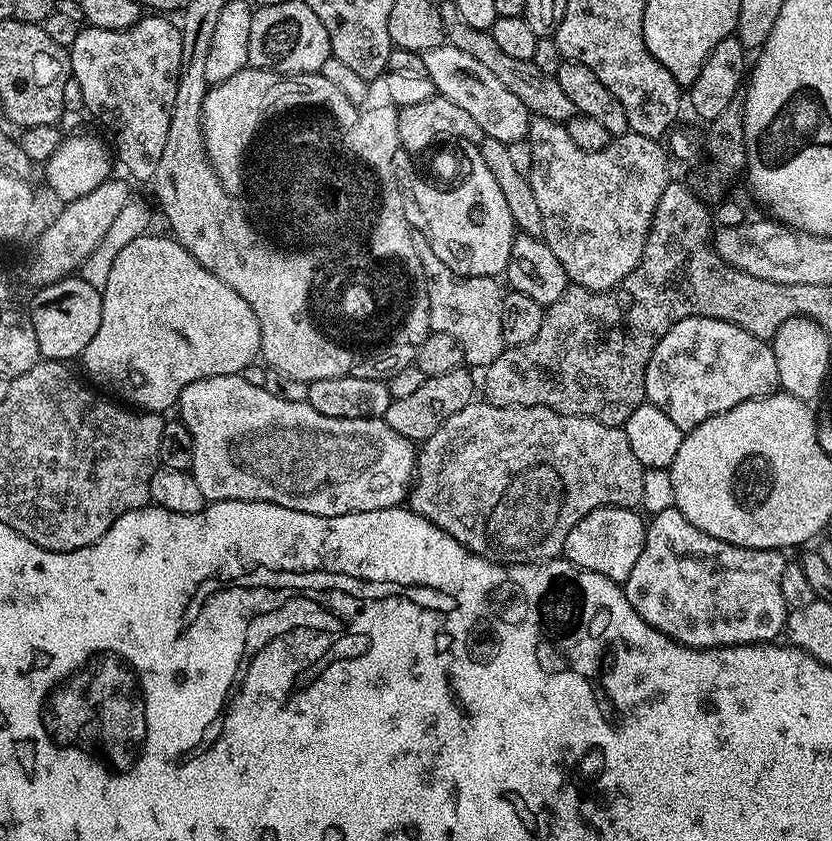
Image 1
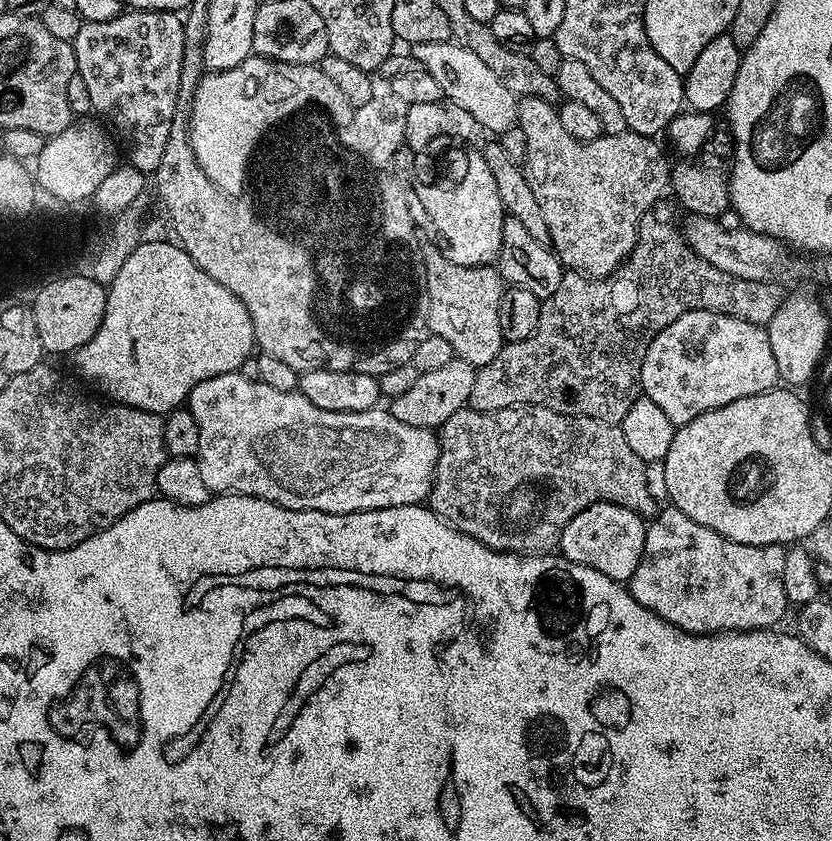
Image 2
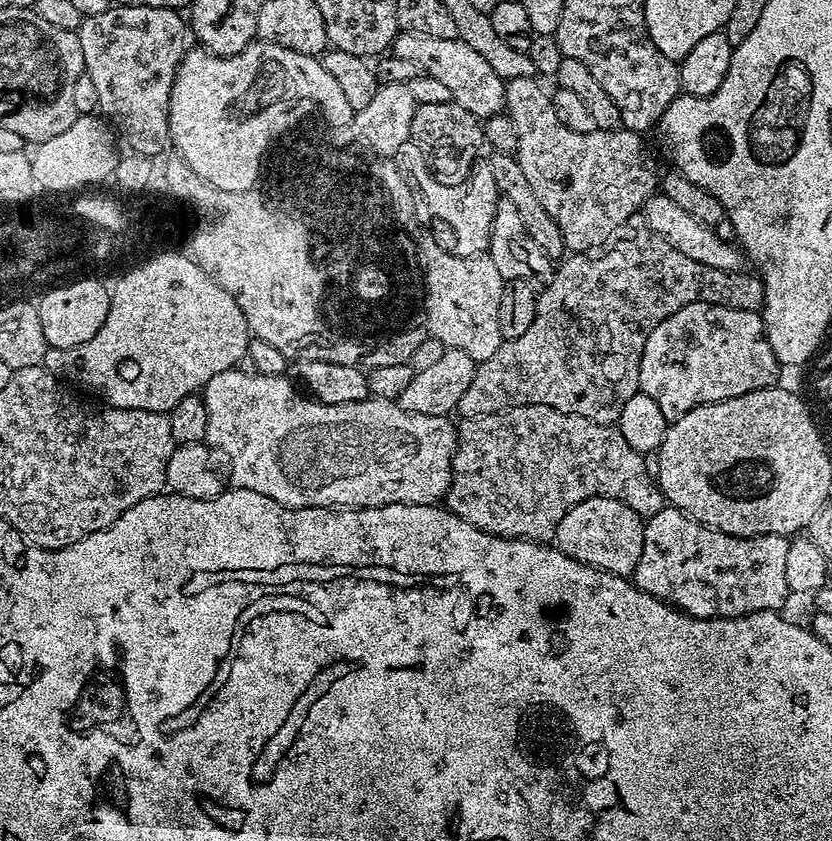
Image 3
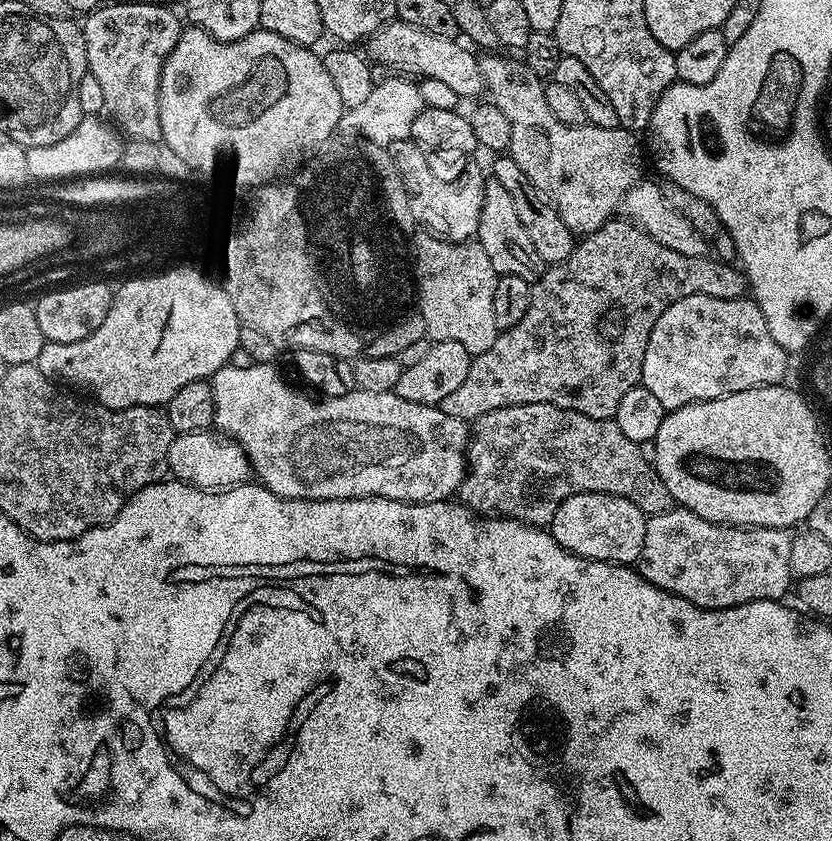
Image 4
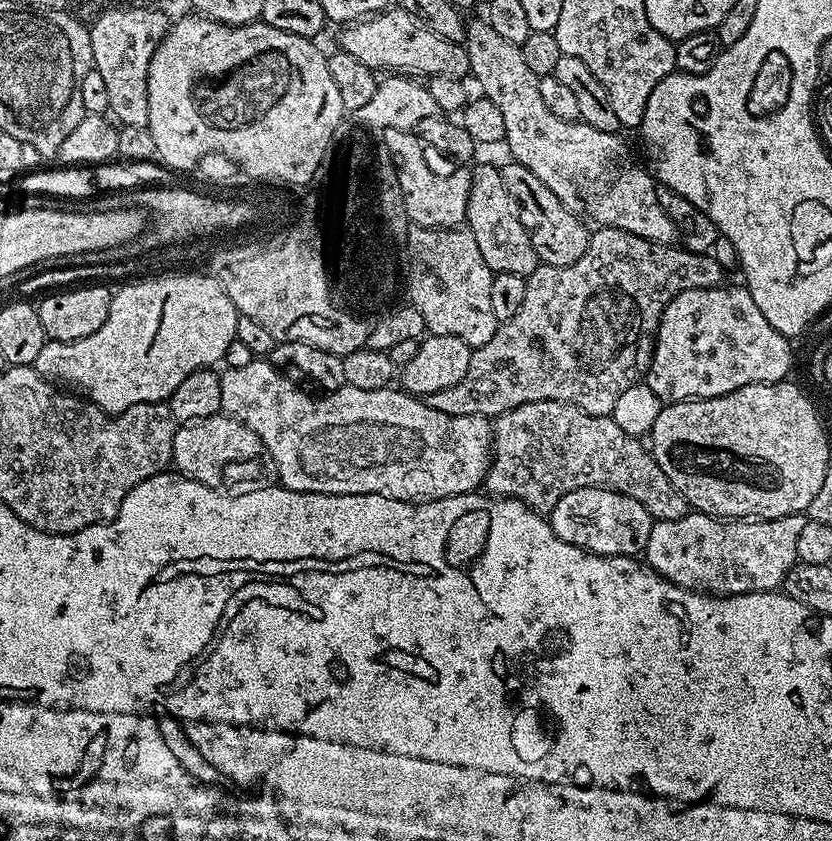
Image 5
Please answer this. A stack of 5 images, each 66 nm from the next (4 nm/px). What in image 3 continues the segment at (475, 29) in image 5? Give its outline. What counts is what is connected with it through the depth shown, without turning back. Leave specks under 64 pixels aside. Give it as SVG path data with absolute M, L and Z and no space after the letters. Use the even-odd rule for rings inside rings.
M529 78L509 80L504 85L504 108L518 134L518 146L514 155L530 190L534 190L534 198L538 198L542 210L546 210L546 214L550 214L550 218L556 223L564 239L565 249L572 254L588 254L599 249L605 243L603 240L615 228L622 227L635 212L637 215L643 209L648 197L657 191L658 171L656 172L655 162L644 149L645 137L641 133L597 130L578 134L574 130L566 130L566 126L562 126L562 122L554 118L552 97L547 91L544 93L539 82L541 83L539 79Z

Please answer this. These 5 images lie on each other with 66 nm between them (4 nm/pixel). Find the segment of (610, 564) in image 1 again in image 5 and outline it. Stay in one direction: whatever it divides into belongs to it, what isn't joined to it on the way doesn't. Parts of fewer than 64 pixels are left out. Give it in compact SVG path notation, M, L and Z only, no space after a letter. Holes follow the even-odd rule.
M582 488L566 494L550 513L554 534L562 542L570 542L599 556L634 556L643 553L646 542L650 542L652 516L642 506L621 492L609 488Z

